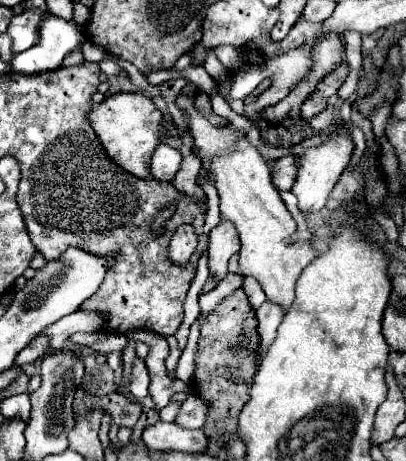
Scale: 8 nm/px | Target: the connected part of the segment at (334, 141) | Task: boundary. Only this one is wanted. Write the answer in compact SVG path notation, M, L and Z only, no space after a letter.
M341 118L331 128L333 130L329 132L327 140L323 140L315 148L313 146L307 148L303 154L295 154L297 178L295 178L295 184L291 186L291 192L297 196L301 212L319 212L327 204L327 196L333 190L333 184L339 180L339 176L343 174L343 170L347 168L347 164L351 160L355 144L353 144L349 128L345 126L345 122Z

